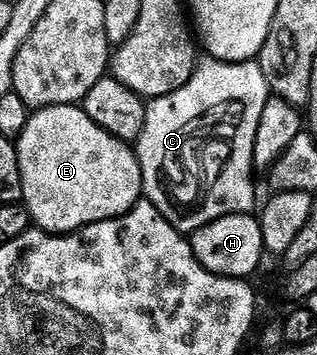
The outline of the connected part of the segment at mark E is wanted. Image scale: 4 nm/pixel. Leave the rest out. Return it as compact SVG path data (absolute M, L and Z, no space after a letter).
M52 105L36 110L16 140L22 202L30 220L47 233L68 235L107 218L121 217L140 201L142 167L136 150L101 127L79 105Z

